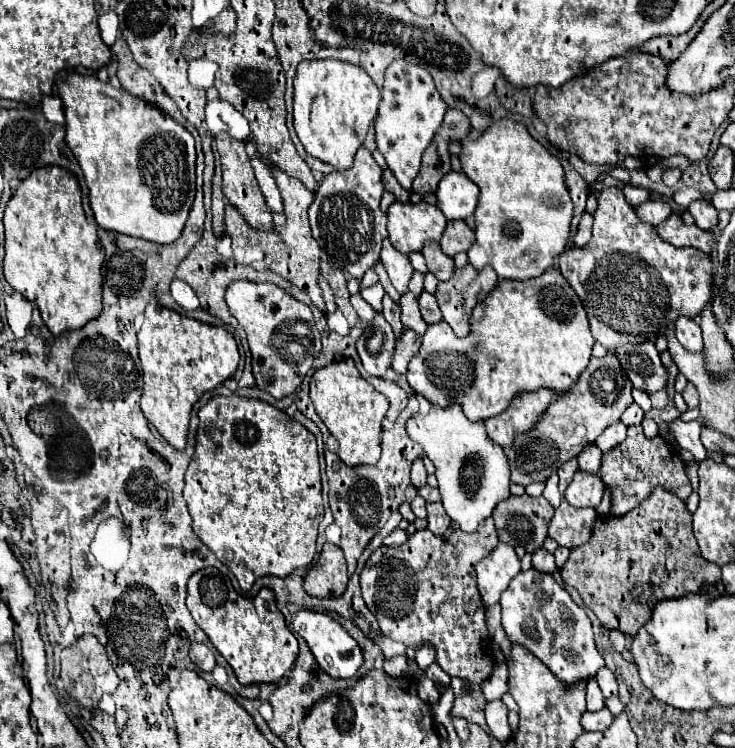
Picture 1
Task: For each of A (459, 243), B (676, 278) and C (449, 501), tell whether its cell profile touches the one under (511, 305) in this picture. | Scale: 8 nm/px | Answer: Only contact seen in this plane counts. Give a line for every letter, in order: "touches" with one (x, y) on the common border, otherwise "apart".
A: apart
B: touches (586, 315)
C: touches (461, 410)

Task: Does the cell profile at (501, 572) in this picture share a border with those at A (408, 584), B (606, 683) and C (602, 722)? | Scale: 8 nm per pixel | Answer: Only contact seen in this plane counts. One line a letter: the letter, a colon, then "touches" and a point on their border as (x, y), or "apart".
A: touches (475, 575)
B: apart
C: apart

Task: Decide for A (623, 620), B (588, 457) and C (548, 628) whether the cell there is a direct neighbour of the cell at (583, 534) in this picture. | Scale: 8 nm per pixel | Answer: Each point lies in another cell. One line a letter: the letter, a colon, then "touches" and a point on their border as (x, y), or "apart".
A: touches (590, 535)
B: apart
C: apart

